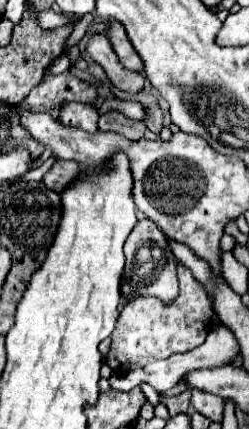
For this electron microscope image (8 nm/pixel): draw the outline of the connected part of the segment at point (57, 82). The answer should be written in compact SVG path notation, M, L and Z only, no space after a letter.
M69 70L63 74L47 74L43 76L41 84L31 90L27 100L17 108L27 108L31 112L49 112L51 116L59 118L59 104L63 100L81 100L85 104L93 104L97 92L93 86L75 78Z

